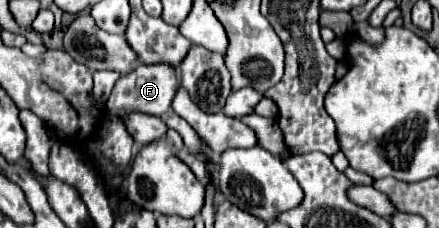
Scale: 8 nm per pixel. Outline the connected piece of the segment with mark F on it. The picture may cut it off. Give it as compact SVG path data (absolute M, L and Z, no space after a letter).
M140 64L134 72L120 76L116 86L112 88L106 108L110 114L114 114L118 118L124 118L134 112L142 112L142 114L150 114L150 116L164 116L166 110L170 108L172 96L176 92L176 84L178 84L176 68L168 68L168 66L160 66L160 64L156 64L156 66Z

